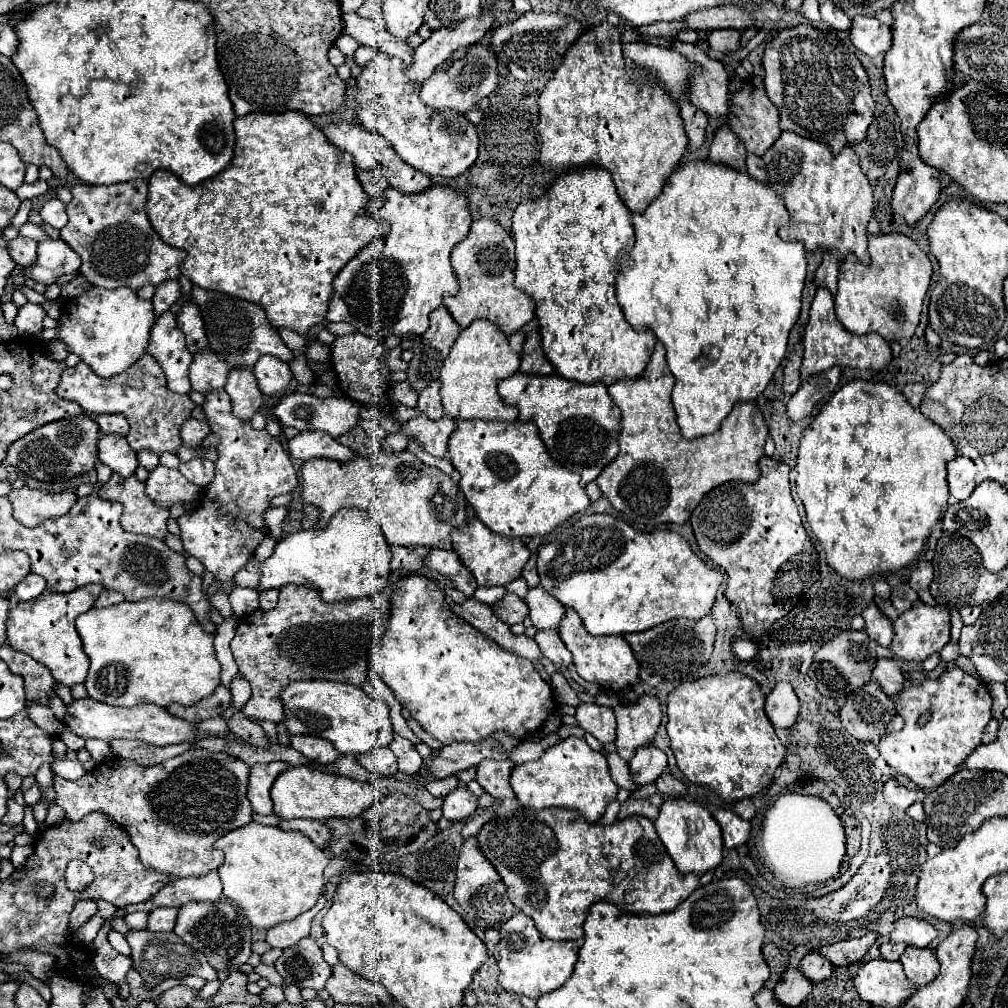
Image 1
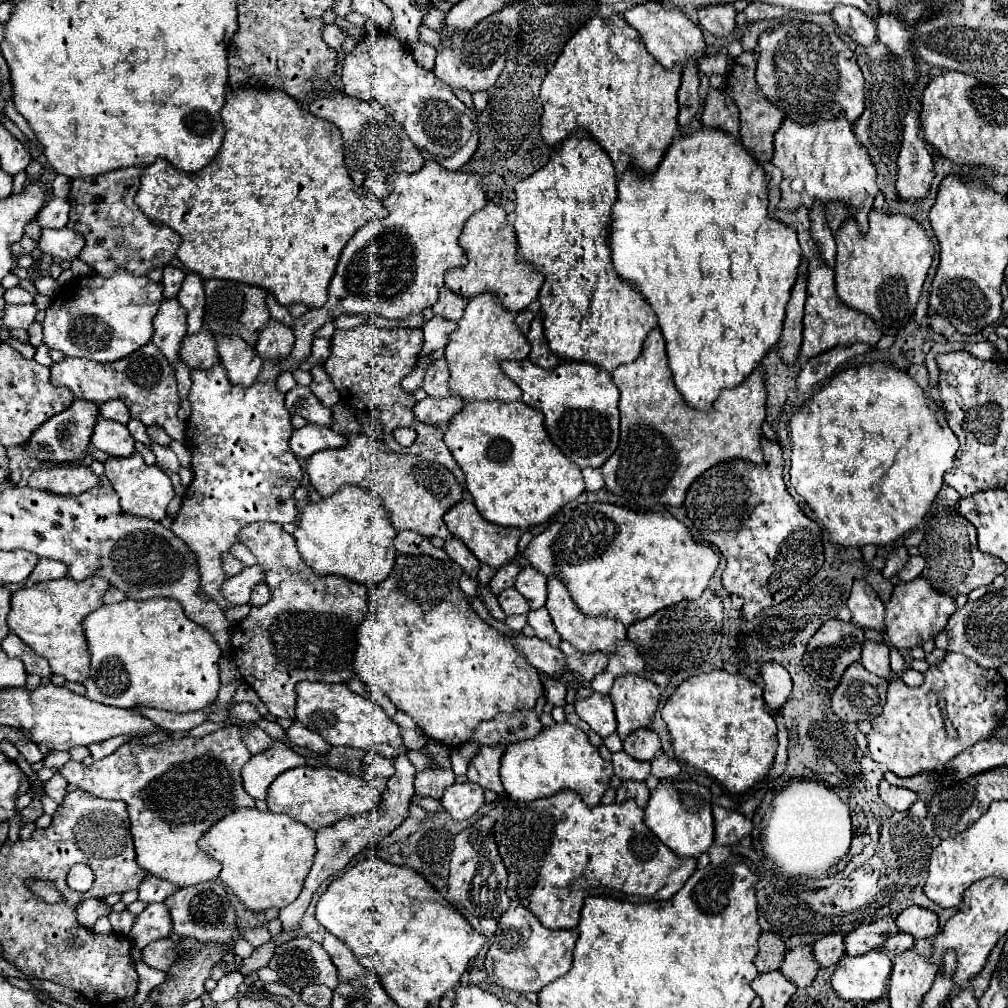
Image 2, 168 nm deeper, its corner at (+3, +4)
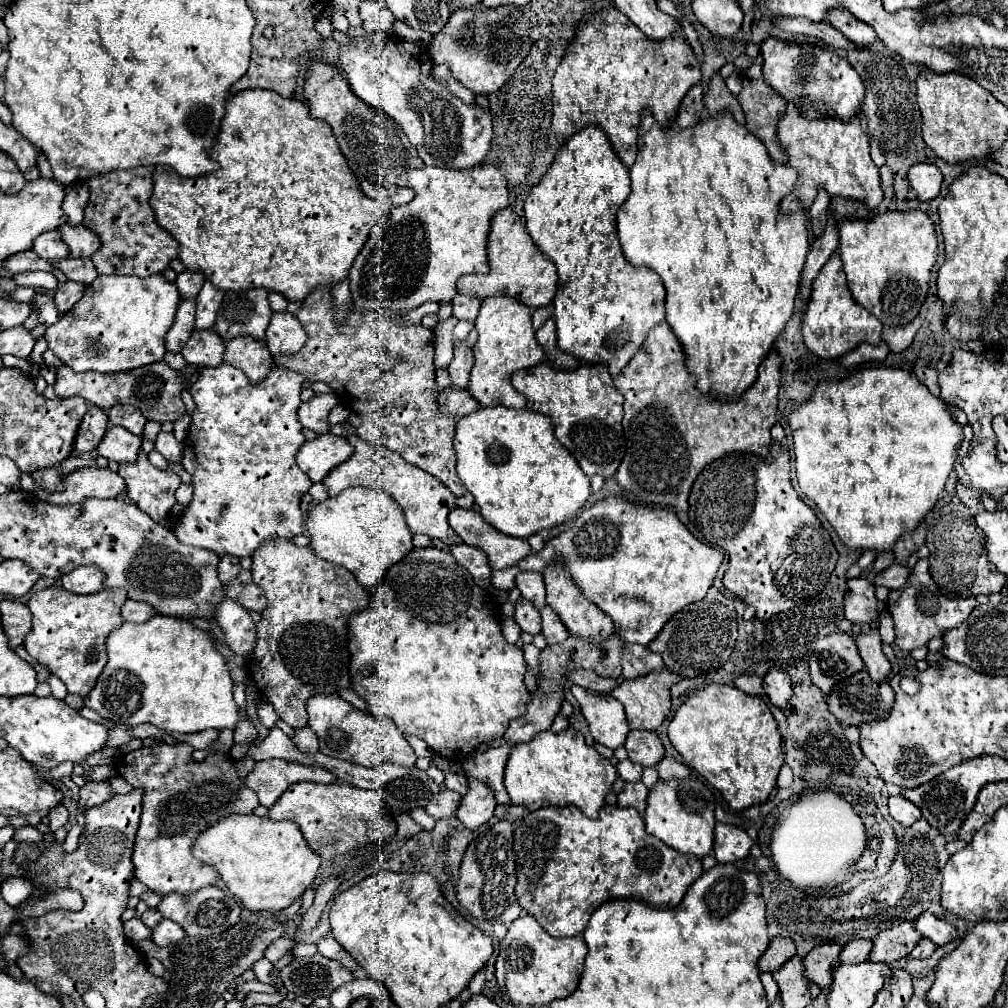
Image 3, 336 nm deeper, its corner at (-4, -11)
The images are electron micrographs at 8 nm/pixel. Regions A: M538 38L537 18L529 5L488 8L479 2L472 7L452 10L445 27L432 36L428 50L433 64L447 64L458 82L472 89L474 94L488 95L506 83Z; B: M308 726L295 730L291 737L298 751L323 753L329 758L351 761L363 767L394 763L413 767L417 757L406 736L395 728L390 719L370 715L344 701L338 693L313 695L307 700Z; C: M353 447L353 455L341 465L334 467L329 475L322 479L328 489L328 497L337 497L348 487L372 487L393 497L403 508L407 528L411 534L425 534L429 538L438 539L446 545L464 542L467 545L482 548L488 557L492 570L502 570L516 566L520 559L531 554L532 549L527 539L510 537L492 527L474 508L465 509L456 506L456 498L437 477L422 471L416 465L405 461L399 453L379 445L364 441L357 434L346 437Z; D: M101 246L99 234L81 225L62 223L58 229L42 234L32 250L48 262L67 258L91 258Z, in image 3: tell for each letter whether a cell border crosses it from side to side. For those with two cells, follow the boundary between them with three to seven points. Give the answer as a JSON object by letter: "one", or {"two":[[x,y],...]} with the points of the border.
{"A":"one","B":{"two":[[307,726],[316,735],[319,751]]},"C":{"two":[[455,505],[448,513],[447,521],[450,528],[462,541]]},"D":{"two":[[58,229],[60,238],[68,246],[70,257]]}}

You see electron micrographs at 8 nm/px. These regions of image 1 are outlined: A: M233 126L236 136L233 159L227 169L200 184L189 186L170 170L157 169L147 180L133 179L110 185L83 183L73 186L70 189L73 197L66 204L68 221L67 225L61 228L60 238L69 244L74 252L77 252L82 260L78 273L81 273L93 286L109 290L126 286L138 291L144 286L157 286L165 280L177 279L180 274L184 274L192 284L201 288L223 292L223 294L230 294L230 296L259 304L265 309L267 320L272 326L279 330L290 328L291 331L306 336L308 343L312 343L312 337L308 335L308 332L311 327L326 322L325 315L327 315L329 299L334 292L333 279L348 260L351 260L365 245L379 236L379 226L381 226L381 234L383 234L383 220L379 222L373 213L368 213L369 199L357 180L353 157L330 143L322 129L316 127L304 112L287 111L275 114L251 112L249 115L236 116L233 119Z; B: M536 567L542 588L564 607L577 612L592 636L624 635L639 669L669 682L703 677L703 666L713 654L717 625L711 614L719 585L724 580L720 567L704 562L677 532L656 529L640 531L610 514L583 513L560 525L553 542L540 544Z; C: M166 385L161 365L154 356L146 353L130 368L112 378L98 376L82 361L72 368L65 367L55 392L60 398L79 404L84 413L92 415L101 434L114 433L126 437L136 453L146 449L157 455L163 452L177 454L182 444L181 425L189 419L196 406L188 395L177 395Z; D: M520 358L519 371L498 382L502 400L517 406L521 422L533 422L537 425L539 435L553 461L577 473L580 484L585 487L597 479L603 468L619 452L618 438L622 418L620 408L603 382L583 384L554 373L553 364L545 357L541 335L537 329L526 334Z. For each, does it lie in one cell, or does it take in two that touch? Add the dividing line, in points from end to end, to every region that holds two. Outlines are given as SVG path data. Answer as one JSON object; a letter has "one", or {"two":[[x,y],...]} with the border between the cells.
{"A":{"two":[[147,180],[144,209],[148,222],[167,244],[186,253],[179,265],[182,273]]},"B":{"two":[[710,613],[698,619],[684,617],[668,619],[642,631],[633,631],[624,635]]},"C":{"two":[[93,416],[98,413],[120,413],[129,424],[126,437]]},"D":{"two":[[519,371],[530,374],[554,373]]}}

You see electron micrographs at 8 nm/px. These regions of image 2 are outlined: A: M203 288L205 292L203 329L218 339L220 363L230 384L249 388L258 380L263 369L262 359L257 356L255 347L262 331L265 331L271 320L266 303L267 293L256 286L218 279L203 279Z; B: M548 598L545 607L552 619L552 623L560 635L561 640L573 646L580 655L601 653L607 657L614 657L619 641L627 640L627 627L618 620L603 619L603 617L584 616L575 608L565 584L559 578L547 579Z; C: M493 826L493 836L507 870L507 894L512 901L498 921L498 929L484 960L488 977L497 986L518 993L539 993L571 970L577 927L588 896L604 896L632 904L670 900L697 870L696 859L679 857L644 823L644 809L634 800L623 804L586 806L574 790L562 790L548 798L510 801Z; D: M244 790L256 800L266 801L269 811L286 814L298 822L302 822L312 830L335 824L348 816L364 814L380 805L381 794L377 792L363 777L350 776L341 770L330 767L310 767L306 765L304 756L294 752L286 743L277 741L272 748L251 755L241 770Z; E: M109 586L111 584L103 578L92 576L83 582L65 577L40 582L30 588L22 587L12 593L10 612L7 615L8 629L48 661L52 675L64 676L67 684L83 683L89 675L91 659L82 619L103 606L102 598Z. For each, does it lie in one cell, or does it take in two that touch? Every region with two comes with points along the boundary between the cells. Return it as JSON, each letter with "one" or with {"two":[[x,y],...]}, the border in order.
{"A":{"two":[[217,338],[238,336],[254,347]]},"B":"one","C":{"two":[[512,902],[516,901],[523,905],[549,929],[576,930]]},"D":{"two":[[305,765],[286,769],[279,774],[267,787],[266,800]]},"E":"one"}

